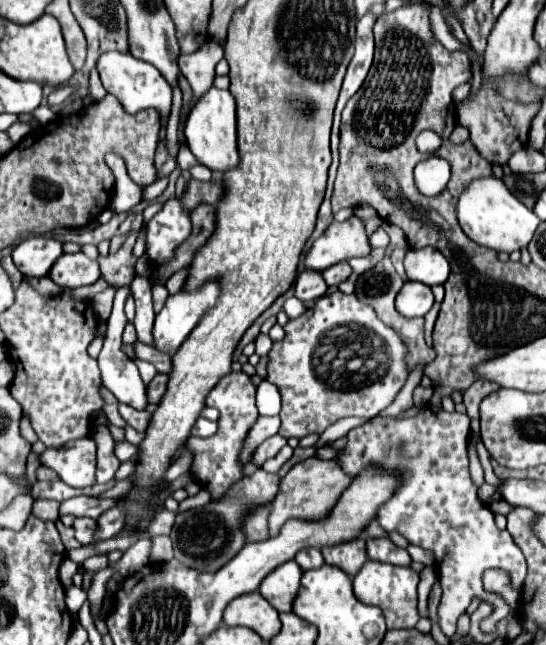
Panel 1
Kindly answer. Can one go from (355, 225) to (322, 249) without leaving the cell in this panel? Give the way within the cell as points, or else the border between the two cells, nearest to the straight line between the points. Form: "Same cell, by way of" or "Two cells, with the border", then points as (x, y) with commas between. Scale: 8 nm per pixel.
Same cell, by way of (346, 240)

